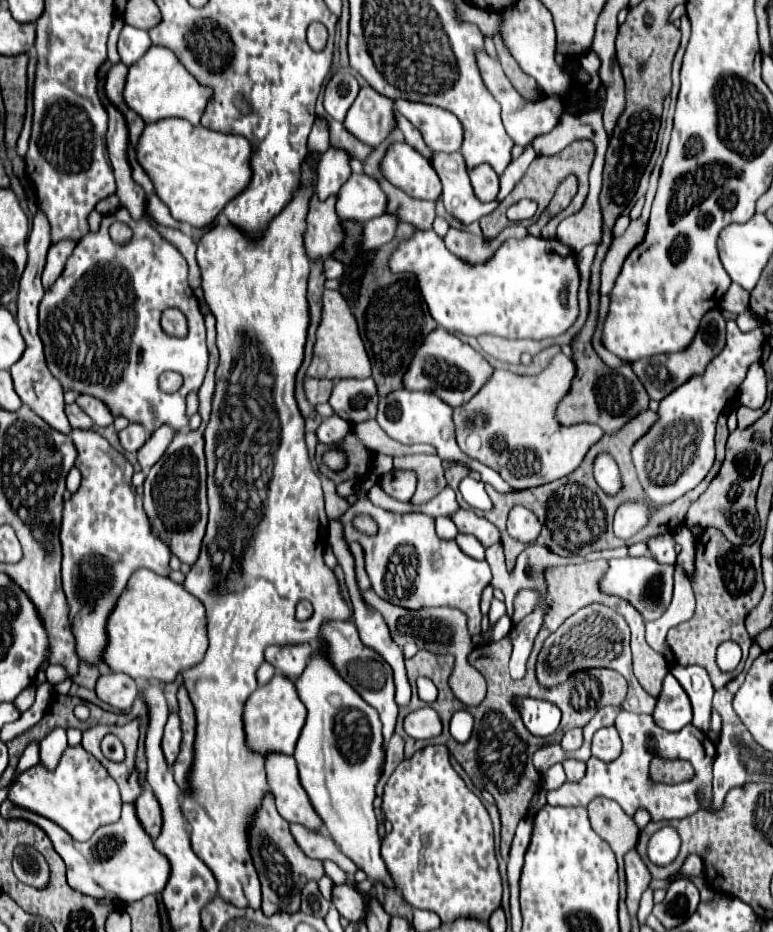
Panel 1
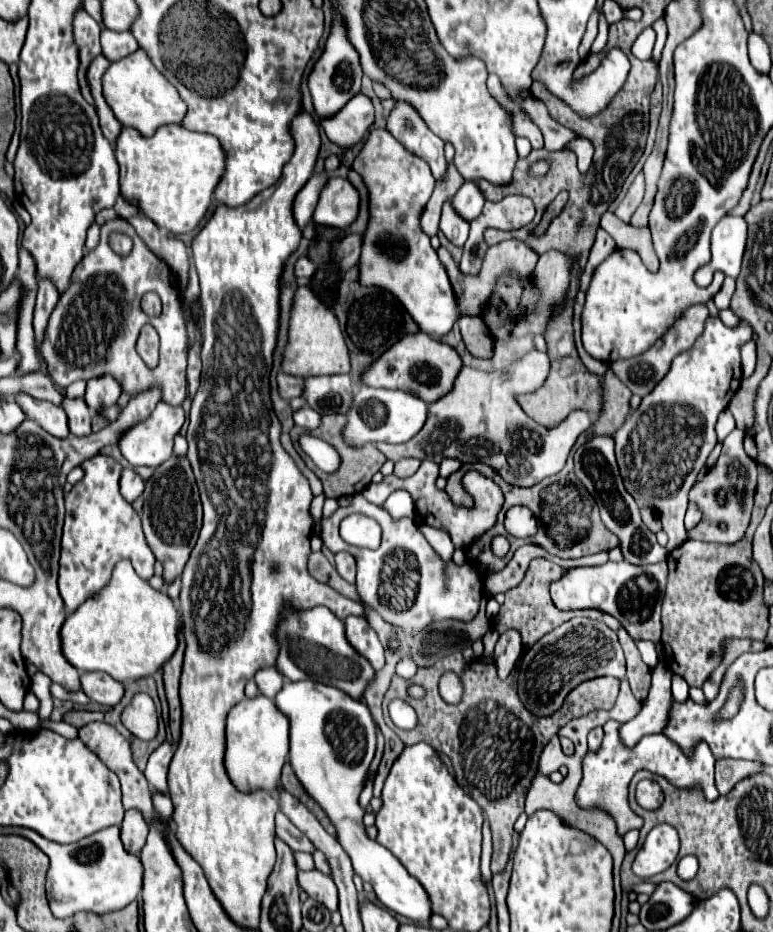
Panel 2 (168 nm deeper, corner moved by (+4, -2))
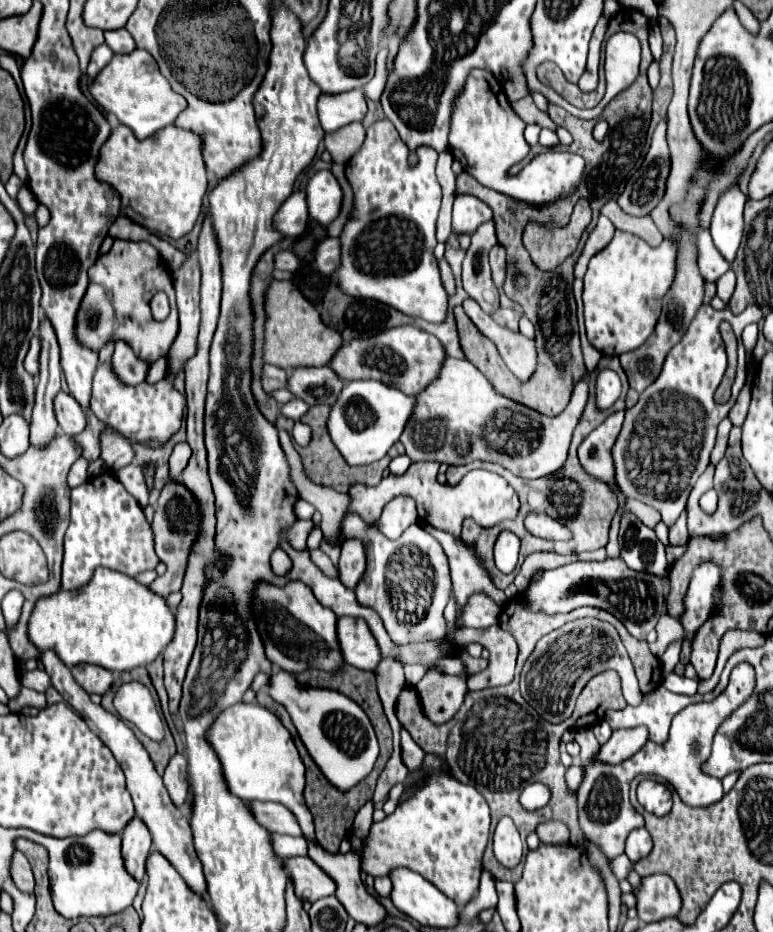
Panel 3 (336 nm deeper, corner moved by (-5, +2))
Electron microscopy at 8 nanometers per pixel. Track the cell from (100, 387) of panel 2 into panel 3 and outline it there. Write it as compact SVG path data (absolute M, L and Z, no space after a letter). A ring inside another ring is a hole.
M117 342L115 352L111 356L111 368L115 368L115 376L119 376L119 380L123 380L123 384L137 386L145 380L149 364L135 358L133 350L125 342Z

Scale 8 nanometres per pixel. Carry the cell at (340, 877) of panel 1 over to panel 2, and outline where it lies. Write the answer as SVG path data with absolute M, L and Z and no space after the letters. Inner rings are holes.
M294 852L294 862L296 862L298 870L314 870L312 854L306 854L306 852Z

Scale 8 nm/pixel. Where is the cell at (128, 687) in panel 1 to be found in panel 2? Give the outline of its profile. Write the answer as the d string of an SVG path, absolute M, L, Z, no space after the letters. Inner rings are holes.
M82 672L80 684L84 694L104 706L114 706L120 702L124 688L120 682L116 682L112 676L106 676L104 672Z

